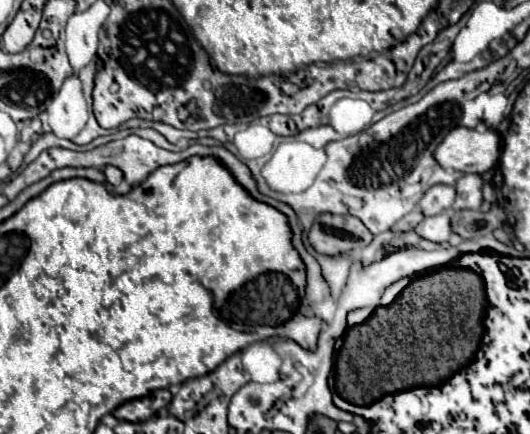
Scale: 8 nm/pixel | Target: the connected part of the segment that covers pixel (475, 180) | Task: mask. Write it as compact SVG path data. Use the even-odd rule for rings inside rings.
M465 174L463 178L459 178L455 182L455 190L457 190L457 198L453 208L455 210L463 210L463 208L471 208L477 210L483 202L483 176L481 174Z

